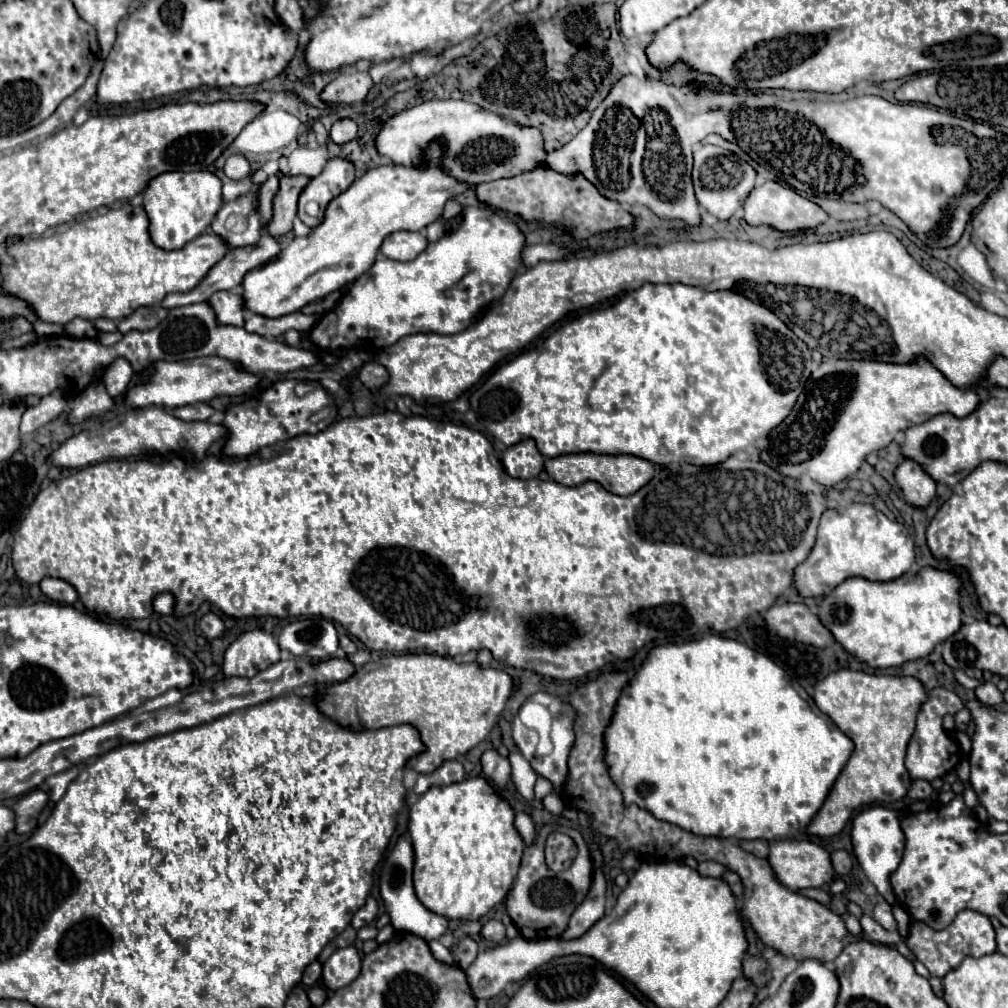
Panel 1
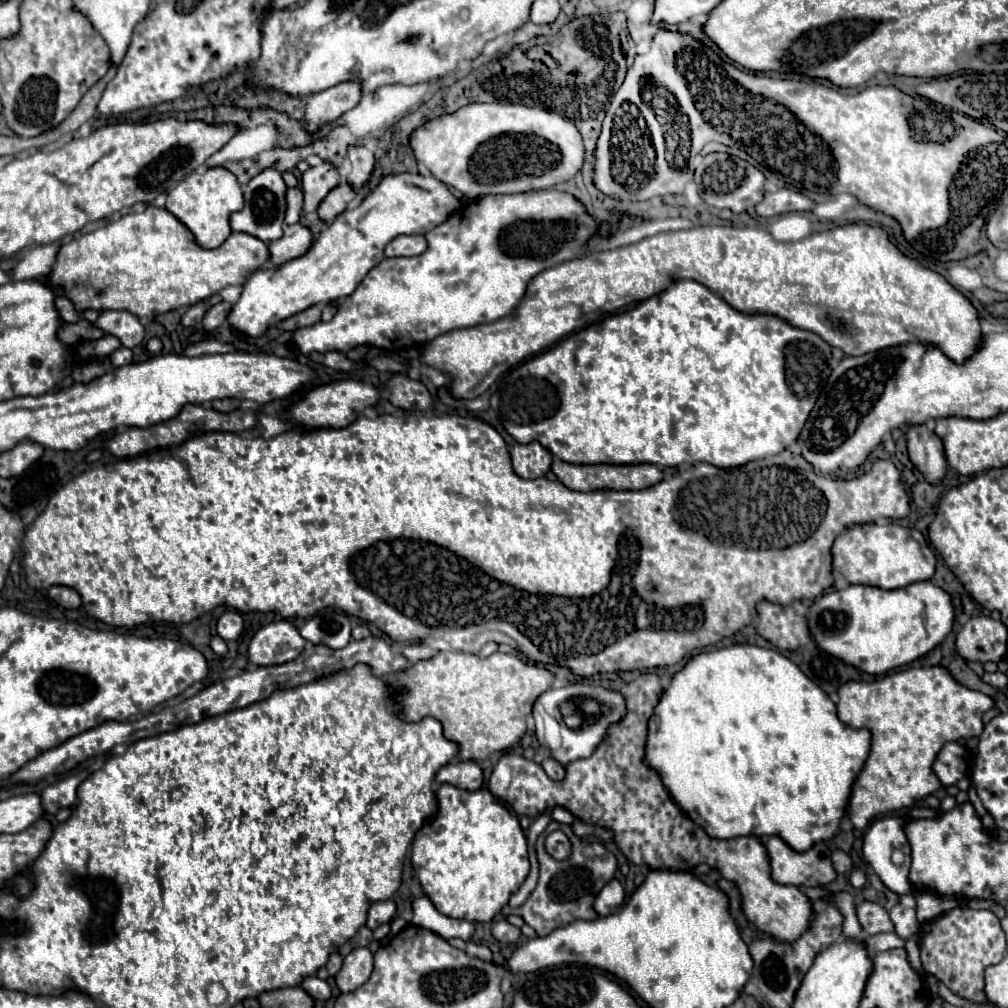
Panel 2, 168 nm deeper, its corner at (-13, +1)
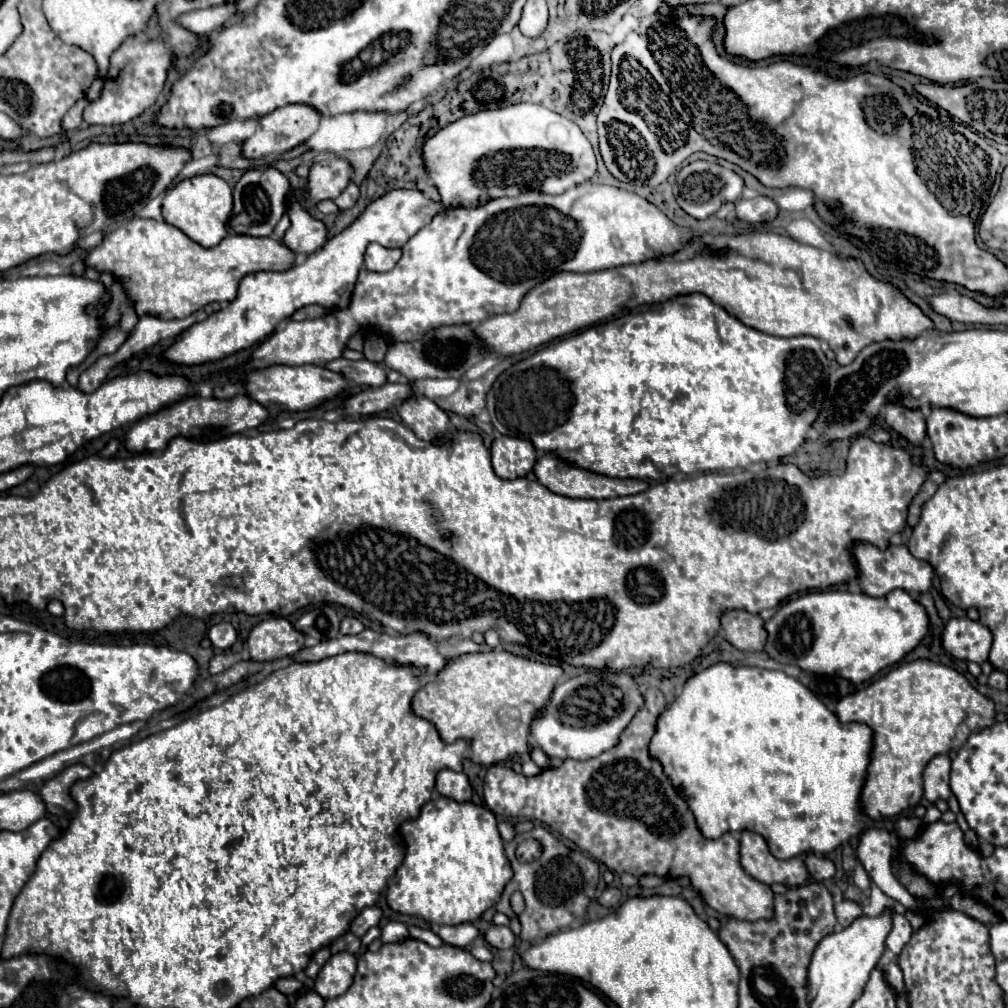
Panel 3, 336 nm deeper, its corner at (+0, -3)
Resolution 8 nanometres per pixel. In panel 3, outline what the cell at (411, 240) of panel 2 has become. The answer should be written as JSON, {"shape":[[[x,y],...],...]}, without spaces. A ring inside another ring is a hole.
{"shape":[[[370,244],[364,256],[366,268],[374,272],[388,272],[400,260],[400,252],[400,248],[384,248],[380,244]]]}

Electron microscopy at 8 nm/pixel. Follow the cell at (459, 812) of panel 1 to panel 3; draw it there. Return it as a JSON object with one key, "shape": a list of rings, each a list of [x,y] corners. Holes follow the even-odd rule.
{"shape":[[[446,796],[432,798],[420,810],[416,820],[408,820],[400,826],[400,834],[406,842],[404,862],[398,866],[394,878],[388,884],[388,906],[402,914],[420,916],[434,924],[464,924],[478,920],[490,906],[500,900],[500,892],[512,878],[512,866],[504,856],[504,844],[498,832],[496,816],[474,802],[456,802]]]}

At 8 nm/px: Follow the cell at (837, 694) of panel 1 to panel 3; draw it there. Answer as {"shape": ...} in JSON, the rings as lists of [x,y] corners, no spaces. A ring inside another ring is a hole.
{"shape":[[[928,660],[906,662],[898,668],[892,668],[886,676],[874,680],[866,688],[846,694],[836,704],[836,716],[840,722],[862,722],[872,728],[872,752],[870,764],[866,770],[866,782],[860,794],[862,812],[872,818],[896,816],[902,810],[916,806],[922,800],[922,770],[936,754],[948,754],[950,750],[958,750],[968,734],[978,732],[986,726],[994,724],[994,702],[972,688],[972,684],[952,668],[942,664],[934,664]]]}

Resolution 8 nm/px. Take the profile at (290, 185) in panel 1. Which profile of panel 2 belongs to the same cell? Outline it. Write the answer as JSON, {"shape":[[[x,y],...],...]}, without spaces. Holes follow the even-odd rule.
{"shape":[[[323,162],[315,168],[309,168],[305,174],[305,204],[303,212],[317,212],[323,198],[341,184],[339,170],[331,162]]]}

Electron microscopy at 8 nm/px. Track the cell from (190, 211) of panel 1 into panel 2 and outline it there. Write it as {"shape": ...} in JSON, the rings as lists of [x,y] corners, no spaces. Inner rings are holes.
{"shape":[[[209,168],[203,174],[191,174],[185,182],[179,182],[167,192],[167,210],[181,220],[193,234],[201,248],[219,248],[229,234],[229,216],[243,208],[241,186],[227,168]]]}

